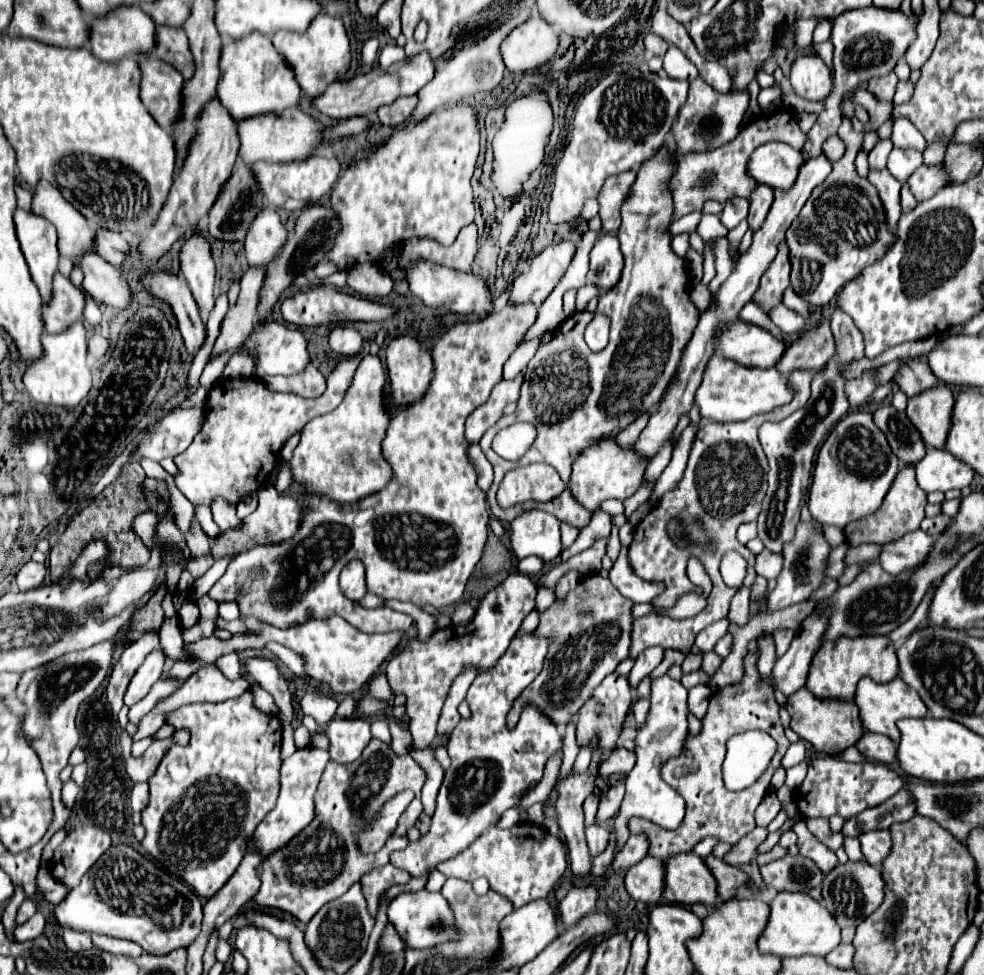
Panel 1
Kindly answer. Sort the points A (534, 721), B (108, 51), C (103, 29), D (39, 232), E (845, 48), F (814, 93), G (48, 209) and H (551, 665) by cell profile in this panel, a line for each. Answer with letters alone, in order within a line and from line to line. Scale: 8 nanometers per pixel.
A
B C
D
E
F
G
H

